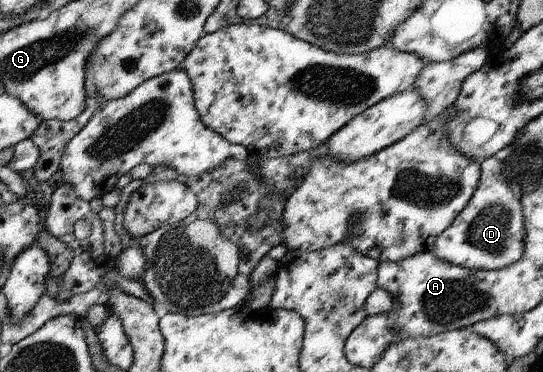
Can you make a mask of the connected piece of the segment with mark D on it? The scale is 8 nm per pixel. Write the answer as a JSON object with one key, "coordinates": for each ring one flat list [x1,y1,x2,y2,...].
{"coordinates":[[504,154,484,159,481,166,482,176,475,196,429,251,442,261,467,269,503,269,519,261,524,252,527,229,523,205,507,177]]}

